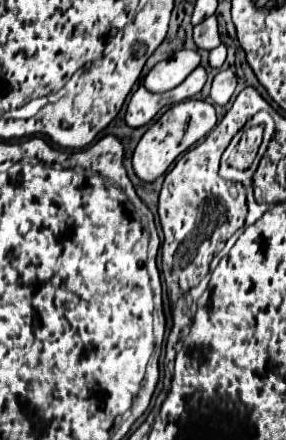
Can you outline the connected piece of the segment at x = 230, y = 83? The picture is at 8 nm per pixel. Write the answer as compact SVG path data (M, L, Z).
M220 70L220 72L214 76L212 90L210 90L210 98L212 98L216 104L226 106L228 100L232 98L232 94L234 94L234 88L236 88L236 76L234 76L230 70Z

